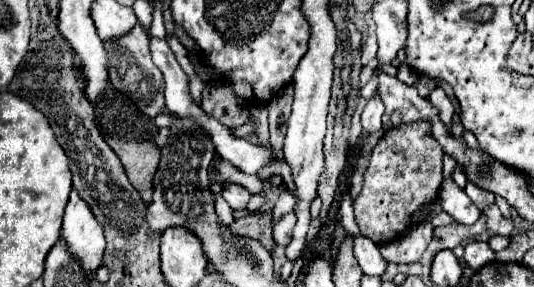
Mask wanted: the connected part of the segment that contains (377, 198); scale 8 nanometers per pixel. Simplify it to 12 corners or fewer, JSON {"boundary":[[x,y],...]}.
{"boundary":[[424,120],[372,148],[354,200],[386,244],[438,198],[444,152]]}

